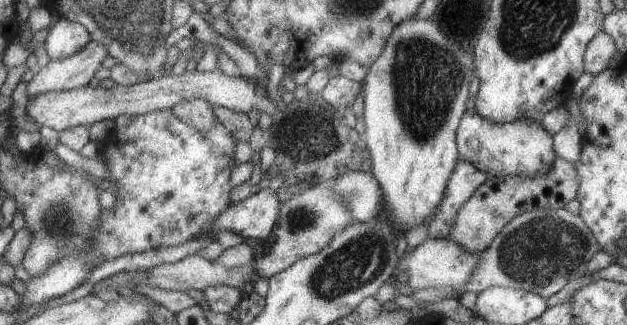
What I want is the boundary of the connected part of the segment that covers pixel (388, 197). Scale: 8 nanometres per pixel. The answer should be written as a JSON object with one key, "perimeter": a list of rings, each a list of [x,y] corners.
{"perimeter":[[[429,17],[402,20],[394,26],[382,52],[368,67],[361,82],[363,88],[364,139],[372,166],[370,171],[382,192],[382,206],[398,233],[418,226],[445,194],[446,183],[459,159],[455,143],[460,117],[466,110],[468,86],[475,77],[474,58],[450,42],[452,38]]]}

